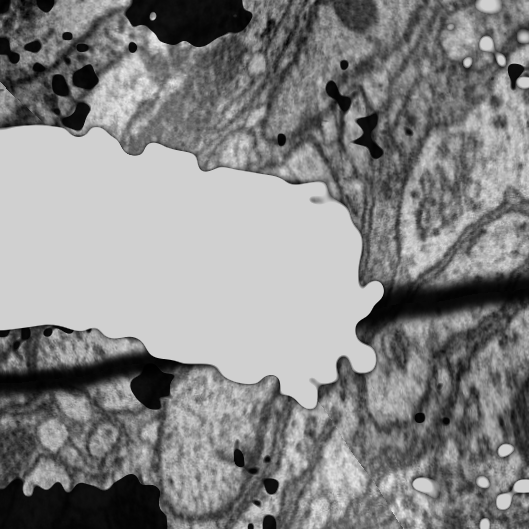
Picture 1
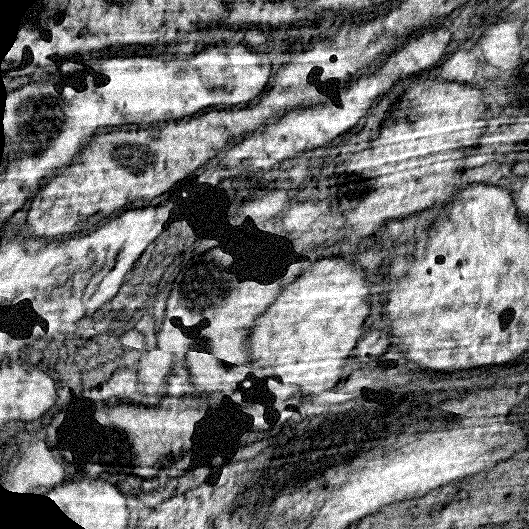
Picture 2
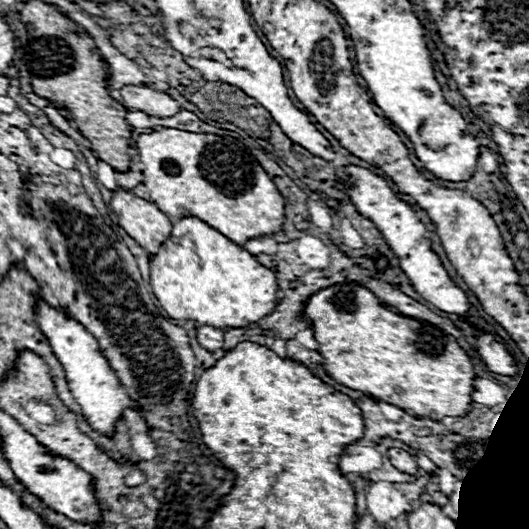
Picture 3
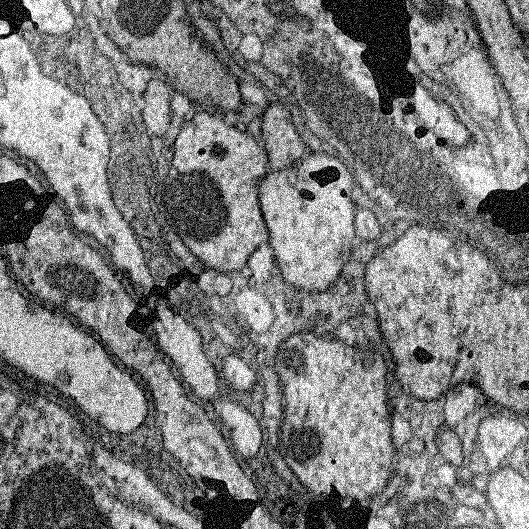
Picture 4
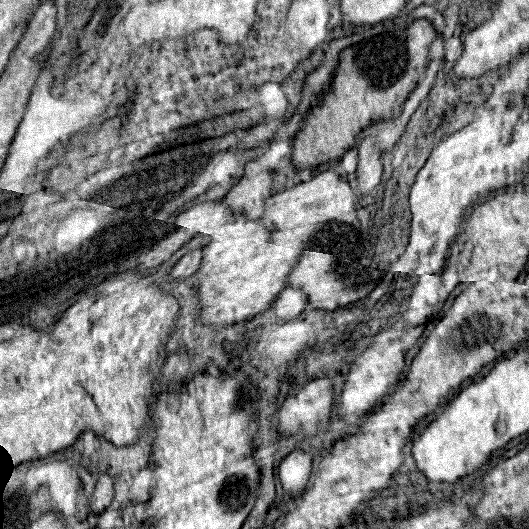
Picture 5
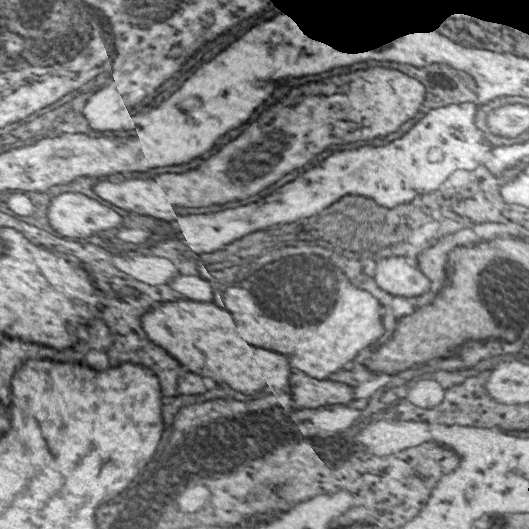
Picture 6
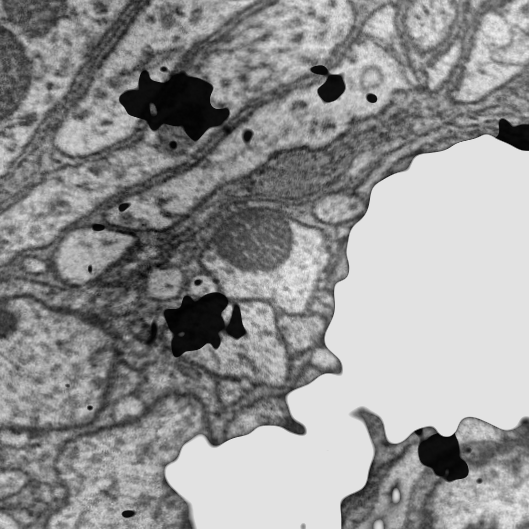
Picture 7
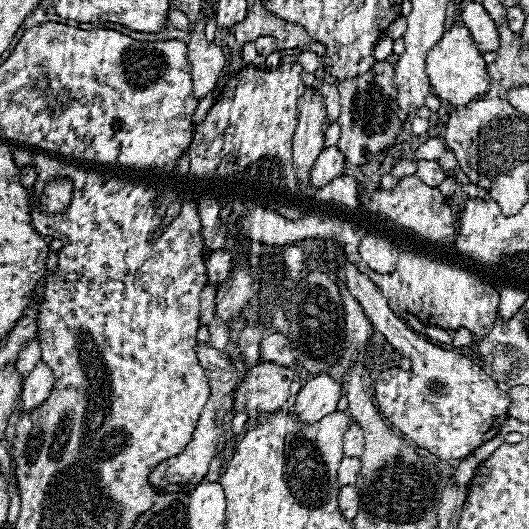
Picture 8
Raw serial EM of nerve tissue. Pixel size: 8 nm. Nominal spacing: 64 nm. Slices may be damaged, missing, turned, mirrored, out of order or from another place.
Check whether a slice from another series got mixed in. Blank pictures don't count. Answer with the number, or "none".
8

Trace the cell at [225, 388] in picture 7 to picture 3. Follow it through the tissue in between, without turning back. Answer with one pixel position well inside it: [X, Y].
[212, 339]

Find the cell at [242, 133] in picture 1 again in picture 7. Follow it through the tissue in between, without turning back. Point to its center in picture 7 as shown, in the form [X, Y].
[297, 332]

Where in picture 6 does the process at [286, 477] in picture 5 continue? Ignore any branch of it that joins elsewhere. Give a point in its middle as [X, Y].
[20, 205]

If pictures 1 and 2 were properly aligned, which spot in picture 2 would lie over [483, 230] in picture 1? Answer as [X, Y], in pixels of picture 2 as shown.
[74, 226]

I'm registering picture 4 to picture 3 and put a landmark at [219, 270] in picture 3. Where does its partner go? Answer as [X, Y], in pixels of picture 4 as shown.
[294, 221]

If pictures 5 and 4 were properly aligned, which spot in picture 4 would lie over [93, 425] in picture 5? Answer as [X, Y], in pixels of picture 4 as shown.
[462, 380]

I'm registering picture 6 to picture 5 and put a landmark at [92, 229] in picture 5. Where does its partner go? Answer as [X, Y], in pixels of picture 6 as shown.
[196, 487]

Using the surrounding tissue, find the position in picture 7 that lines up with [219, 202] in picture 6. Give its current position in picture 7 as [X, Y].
[168, 166]

